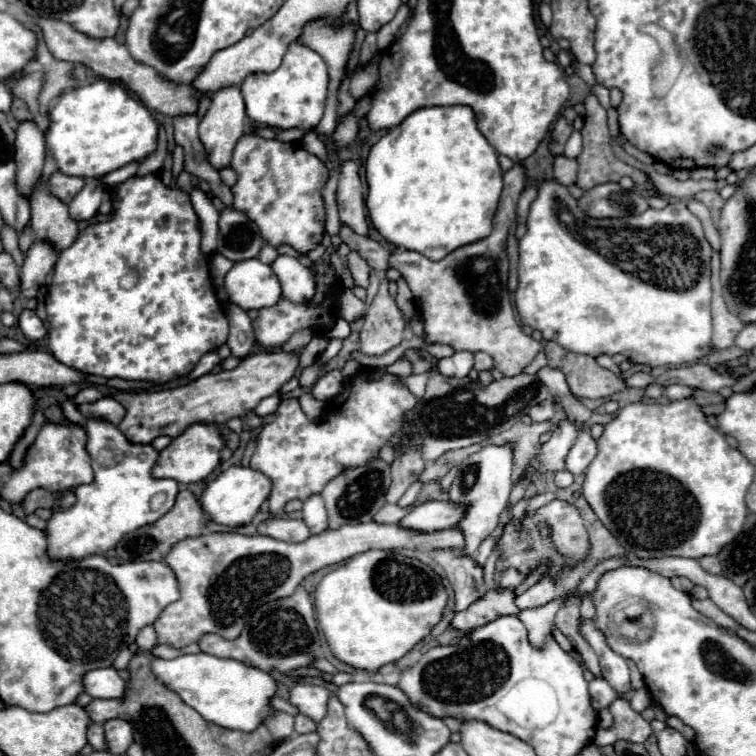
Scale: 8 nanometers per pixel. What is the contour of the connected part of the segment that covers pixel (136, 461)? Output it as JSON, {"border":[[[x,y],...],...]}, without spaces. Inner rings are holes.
{"border":[[[87,418],[81,426],[87,434],[85,450],[91,458],[95,478],[91,484],[81,484],[71,490],[71,494],[75,494],[75,504],[71,508],[55,506],[51,510],[53,514],[43,530],[47,536],[47,552],[51,560],[83,560],[87,556],[115,548],[125,534],[133,532],[135,528],[153,524],[155,520],[159,520],[159,516],[163,516],[163,512],[169,512],[179,492],[179,484],[175,484],[175,480],[155,480],[151,476],[151,468],[155,466],[155,460],[159,456],[159,452],[151,444],[131,444],[115,424],[103,418]]]}

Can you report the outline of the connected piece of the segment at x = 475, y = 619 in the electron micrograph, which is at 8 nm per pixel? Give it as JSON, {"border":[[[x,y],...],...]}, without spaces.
{"border":[[[496,570],[493,586],[488,588],[489,594],[477,602],[473,602],[467,610],[455,614],[455,618],[451,620],[453,630],[467,632],[467,630],[481,628],[483,624],[489,624],[491,620],[497,620],[501,616],[517,616],[519,614],[519,608],[513,602],[513,590],[496,592],[495,586],[497,586],[500,577],[501,574]]]}

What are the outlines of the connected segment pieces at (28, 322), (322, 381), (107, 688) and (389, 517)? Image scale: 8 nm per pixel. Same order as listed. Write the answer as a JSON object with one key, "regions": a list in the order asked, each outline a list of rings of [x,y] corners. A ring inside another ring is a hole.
{"regions":[[[[23,310],[19,316],[19,328],[29,340],[43,340],[45,338],[45,326],[35,314],[35,310]]],[[[331,370],[327,374],[323,374],[315,386],[311,388],[311,394],[315,400],[321,400],[321,402],[327,402],[331,398],[335,398],[341,390],[343,390],[343,384],[345,384],[345,378],[339,370]]],[[[113,666],[97,668],[83,674],[83,690],[91,698],[119,698],[125,692],[125,680]]],[[[385,504],[385,506],[373,516],[373,520],[379,522],[379,524],[397,524],[409,510],[411,510],[411,506],[399,508],[399,506],[395,506],[395,504]]]]}

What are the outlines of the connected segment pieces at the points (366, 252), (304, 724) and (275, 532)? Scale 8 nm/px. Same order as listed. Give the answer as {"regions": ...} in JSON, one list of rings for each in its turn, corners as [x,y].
{"regions":[[[[341,224],[341,228],[339,228],[339,236],[341,236],[341,240],[347,242],[353,250],[361,252],[361,256],[369,262],[371,268],[377,268],[381,274],[385,274],[385,272],[389,270],[389,256],[391,256],[391,252],[389,252],[385,246],[381,246],[381,244],[375,242],[375,240],[371,240],[369,236],[359,236],[359,234],[355,234],[355,232],[353,232],[349,226],[345,226],[345,224]]],[[[297,714],[297,716],[295,716],[295,732],[297,732],[297,734],[315,732],[315,730],[317,730],[317,724],[315,724],[311,718],[307,718],[307,716],[303,716],[303,714]]],[[[269,518],[257,526],[259,534],[267,534],[275,540],[285,540],[285,542],[301,542],[307,536],[311,536],[309,528],[305,526],[303,520],[289,520],[289,518]]]]}

